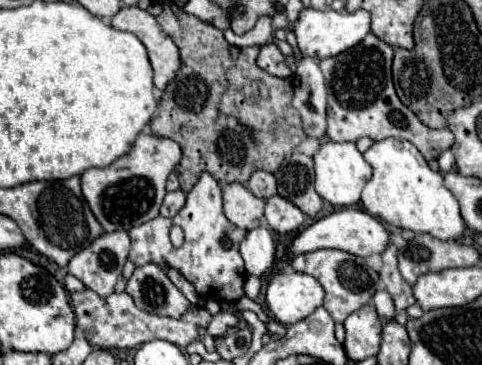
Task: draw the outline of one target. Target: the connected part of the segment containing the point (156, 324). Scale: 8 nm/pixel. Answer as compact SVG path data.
M83 290L83 292L71 294L71 304L75 308L77 328L85 334L85 338L91 344L95 344L99 348L137 348L143 342L157 340L157 338L169 340L169 342L177 344L179 348L185 348L189 342L199 338L197 328L207 326L211 322L211 314L199 306L189 308L189 312L179 320L147 314L145 310L139 310L135 306L133 298L127 292L99 298L99 294L95 294L93 290Z

